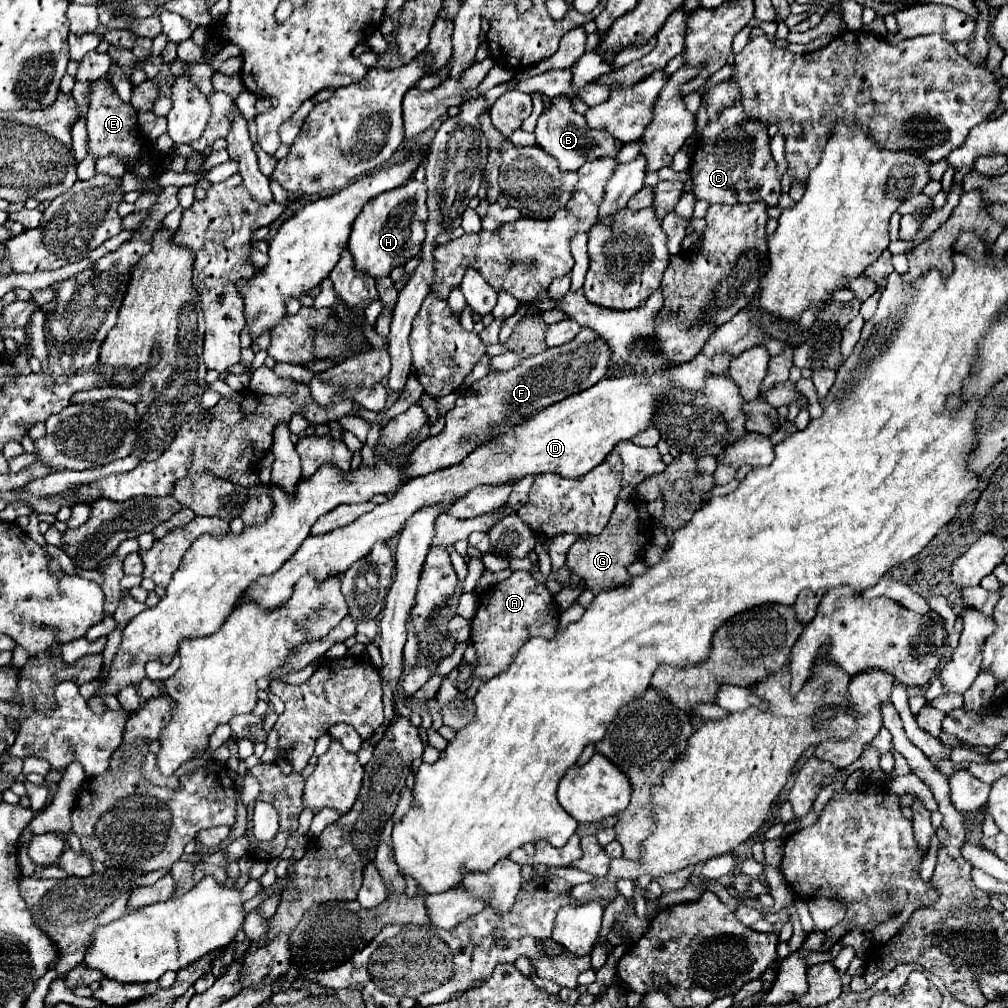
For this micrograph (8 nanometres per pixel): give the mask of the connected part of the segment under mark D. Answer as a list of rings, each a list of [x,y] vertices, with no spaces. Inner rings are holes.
[[[699,353],[693,361],[683,363],[681,367],[671,371],[619,379],[605,377],[589,391],[581,391],[581,395],[571,395],[561,403],[553,403],[553,407],[539,411],[535,417],[529,417],[509,433],[493,439],[489,445],[481,445],[461,463],[439,469],[425,477],[405,481],[387,503],[375,505],[373,511],[361,515],[361,519],[357,519],[355,523],[349,523],[325,535],[307,537],[299,551],[289,561],[285,561],[279,571],[255,579],[243,593],[243,601],[255,601],[257,605],[261,605],[261,609],[273,611],[275,607],[287,603],[299,577],[311,575],[315,581],[325,581],[329,577],[343,575],[355,561],[369,555],[369,549],[373,549],[377,541],[387,543],[389,539],[399,535],[413,513],[431,505],[453,505],[479,485],[507,485],[517,483],[527,475],[541,473],[557,473],[567,479],[577,479],[597,467],[609,455],[615,443],[631,439],[651,423],[655,407],[653,403],[667,387],[679,387],[693,393],[701,391],[709,375],[727,375],[729,361],[731,355],[717,355],[707,359]]]

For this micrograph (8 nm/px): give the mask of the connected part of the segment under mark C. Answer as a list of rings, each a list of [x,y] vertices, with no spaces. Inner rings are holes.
[[[731,79],[713,85],[703,95],[703,105],[707,107],[709,123],[699,137],[697,151],[689,165],[695,199],[727,205],[751,201],[765,201],[769,207],[777,205],[781,185],[775,175],[775,159],[769,151],[767,129],[745,117],[737,85],[731,83]]]

